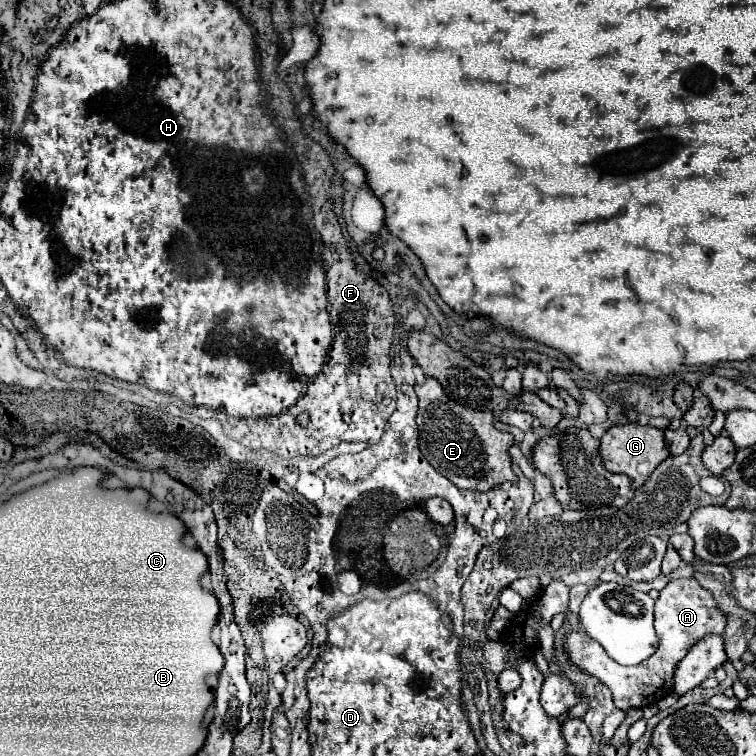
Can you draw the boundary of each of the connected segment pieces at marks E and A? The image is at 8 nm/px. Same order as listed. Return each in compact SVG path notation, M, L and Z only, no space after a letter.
M425 378L425 384L417 384L415 394L419 398L419 448L435 470L455 486L465 486L467 490L489 490L503 482L517 482L509 456L515 440L511 434L499 432L493 426L491 412L471 410L453 402L435 378Z
M681 578L669 582L657 602L655 602L655 628L659 634L659 646L653 656L637 666L621 666L609 658L599 642L589 638L585 632L571 632L567 636L567 648L573 664L587 670L591 676L599 678L613 694L613 702L619 710L643 708L653 702L663 700L673 692L673 672L675 666L683 660L689 648L709 634L723 634L727 624L725 614L719 610L713 594L705 590L695 578Z

